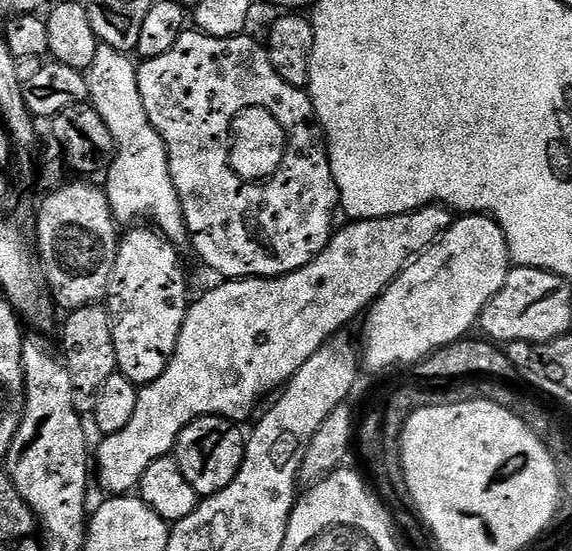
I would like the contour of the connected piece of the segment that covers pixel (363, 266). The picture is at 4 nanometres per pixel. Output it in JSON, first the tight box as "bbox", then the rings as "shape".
{"bbox":[99,205,453,495],"shape":[[[426,205],[412,213],[402,213],[401,215],[393,215],[392,217],[382,217],[381,219],[369,219],[368,221],[351,221],[347,223],[344,229],[336,228],[331,235],[331,242],[327,248],[323,249],[311,260],[305,267],[301,267],[297,271],[287,273],[283,277],[244,277],[242,279],[227,279],[216,289],[208,291],[204,297],[199,297],[190,302],[185,315],[185,323],[181,327],[181,335],[177,339],[177,347],[173,351],[173,355],[169,359],[169,367],[165,367],[165,371],[153,383],[142,386],[139,389],[139,398],[137,399],[137,408],[133,410],[133,419],[129,419],[128,425],[116,433],[106,434],[102,438],[103,442],[99,445],[99,481],[108,490],[111,495],[127,495],[138,486],[141,475],[145,475],[145,467],[149,467],[149,463],[153,463],[157,459],[168,456],[174,450],[175,440],[181,435],[181,431],[185,431],[185,427],[189,427],[189,423],[193,423],[198,417],[224,417],[226,421],[243,423],[243,420],[250,415],[258,403],[259,397],[263,397],[267,393],[267,389],[278,390],[287,384],[295,372],[297,372],[303,364],[305,364],[322,345],[327,344],[332,337],[342,334],[343,329],[355,316],[366,314],[371,306],[375,304],[384,291],[397,279],[397,275],[401,275],[403,268],[414,261],[429,248],[434,245],[440,237],[446,233],[447,228],[451,226],[453,220],[452,210],[442,205]]]}

